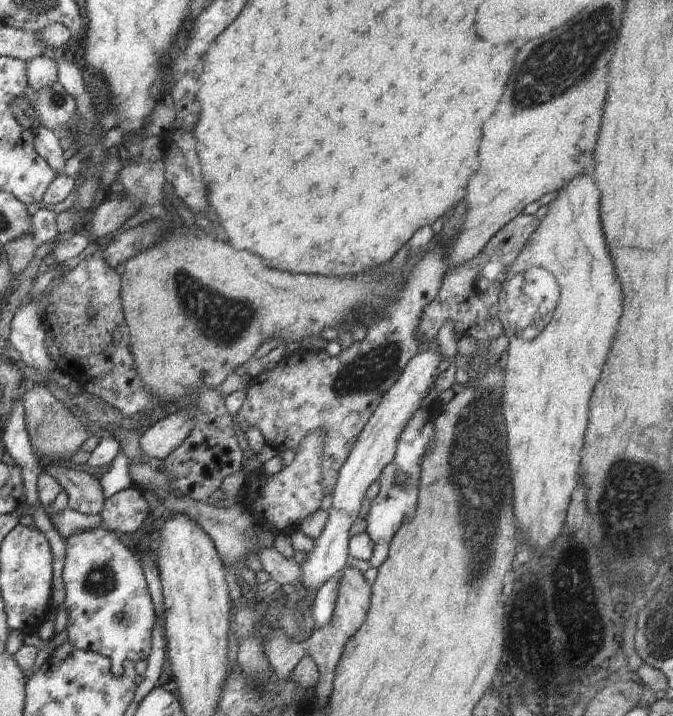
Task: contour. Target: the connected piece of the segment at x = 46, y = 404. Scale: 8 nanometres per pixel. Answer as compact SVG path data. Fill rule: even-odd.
M42 385L32 386L30 390L26 390L22 396L22 406L25 410L25 422L33 451L38 452L42 460L47 457L49 461L58 457L53 461L66 464L88 438L88 429L85 424Z

